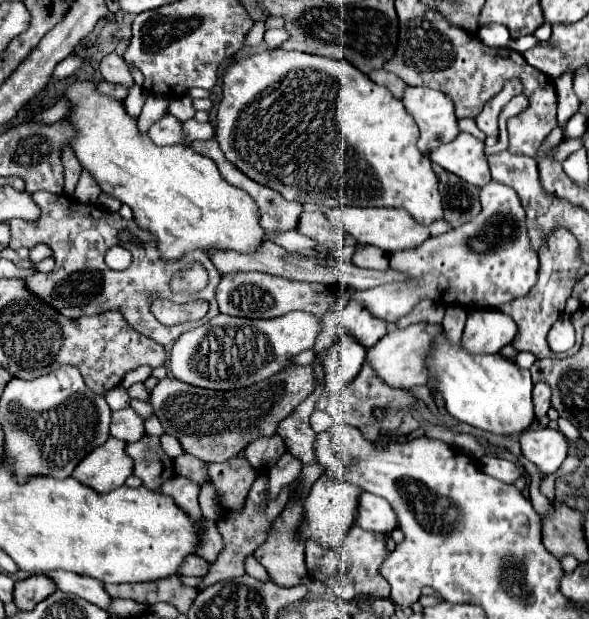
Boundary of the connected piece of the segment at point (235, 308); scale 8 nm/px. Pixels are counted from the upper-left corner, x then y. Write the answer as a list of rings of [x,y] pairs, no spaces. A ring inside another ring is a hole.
[[[234,273],[222,277],[216,287],[216,299],[220,313],[248,319],[276,319],[290,311],[308,311],[312,315],[322,315],[336,301],[336,291],[320,283],[300,283],[266,273]]]

